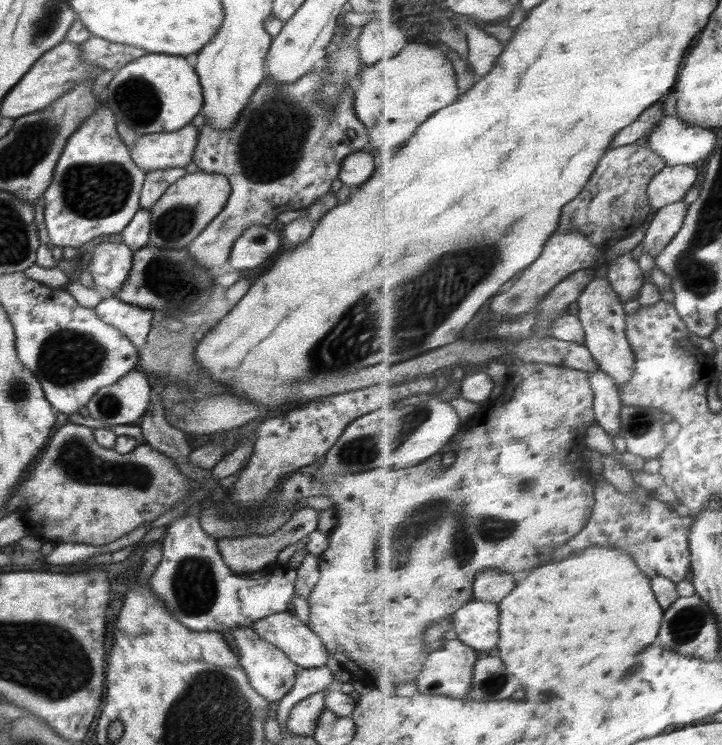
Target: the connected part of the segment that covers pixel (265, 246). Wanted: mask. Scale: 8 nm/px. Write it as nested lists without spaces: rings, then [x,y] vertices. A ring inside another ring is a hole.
[[[250,224],[234,242],[229,263],[236,270],[256,268],[278,253],[280,246],[280,236],[270,231],[266,225]]]

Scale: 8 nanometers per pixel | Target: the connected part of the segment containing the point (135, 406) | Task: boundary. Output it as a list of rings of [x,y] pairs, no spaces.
[[[134,368],[114,384],[99,388],[86,404],[90,422],[112,428],[118,424],[137,424],[150,402],[146,372]]]

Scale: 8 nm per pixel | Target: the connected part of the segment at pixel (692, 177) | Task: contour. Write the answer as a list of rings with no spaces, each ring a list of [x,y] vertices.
[[[667,166],[652,180],[649,199],[654,208],[652,218],[662,208],[684,201],[686,194],[694,188],[698,180],[698,170],[694,166]]]

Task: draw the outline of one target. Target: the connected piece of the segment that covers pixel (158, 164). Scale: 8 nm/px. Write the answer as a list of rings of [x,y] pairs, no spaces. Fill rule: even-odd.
[[[192,123],[174,132],[141,134],[130,148],[130,156],[144,173],[184,168],[192,161],[198,135],[200,132]]]

